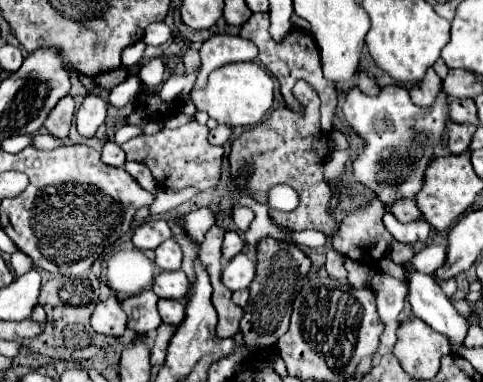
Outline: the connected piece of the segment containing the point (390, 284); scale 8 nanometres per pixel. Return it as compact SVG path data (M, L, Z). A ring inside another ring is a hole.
M377 272L371 280L371 288L375 290L375 296L377 296L379 316L385 322L385 332L381 334L381 344L385 344L389 350L393 350L395 330L399 328L397 316L403 310L403 304L407 298L407 282Z

